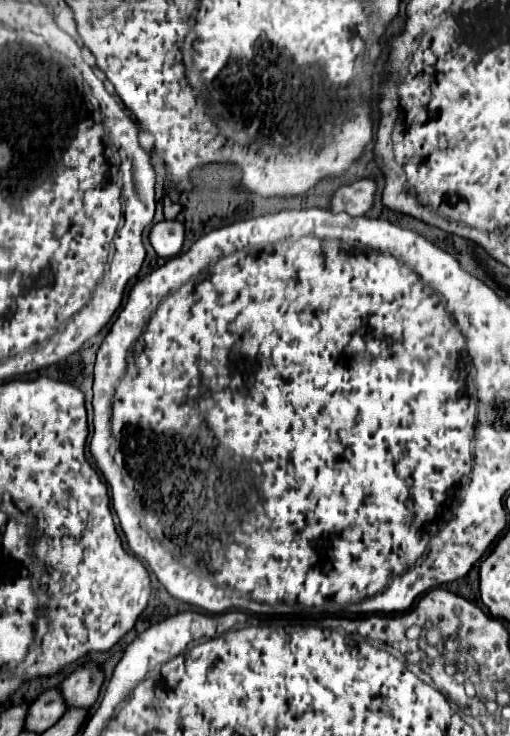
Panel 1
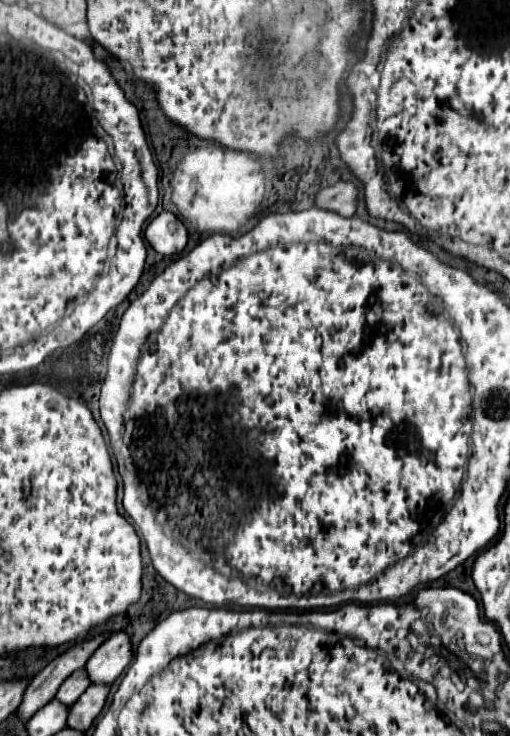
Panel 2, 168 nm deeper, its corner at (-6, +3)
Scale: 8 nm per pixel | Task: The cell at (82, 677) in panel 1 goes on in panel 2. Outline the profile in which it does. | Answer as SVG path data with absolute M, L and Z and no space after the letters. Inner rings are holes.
M125 631L113 633L85 665L91 683L111 685L131 663L131 657L133 657L133 645L129 635Z

